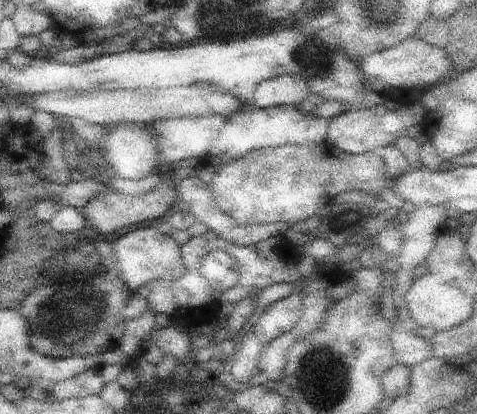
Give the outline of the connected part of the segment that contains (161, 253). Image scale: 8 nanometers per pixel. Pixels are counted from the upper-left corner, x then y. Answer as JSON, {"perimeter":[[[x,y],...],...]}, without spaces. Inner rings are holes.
{"perimeter":[[[155,227],[132,230],[118,238],[113,248],[120,274],[133,293],[137,293],[140,287],[155,283],[157,280],[180,280],[186,274],[181,246],[170,235],[163,234]]]}

